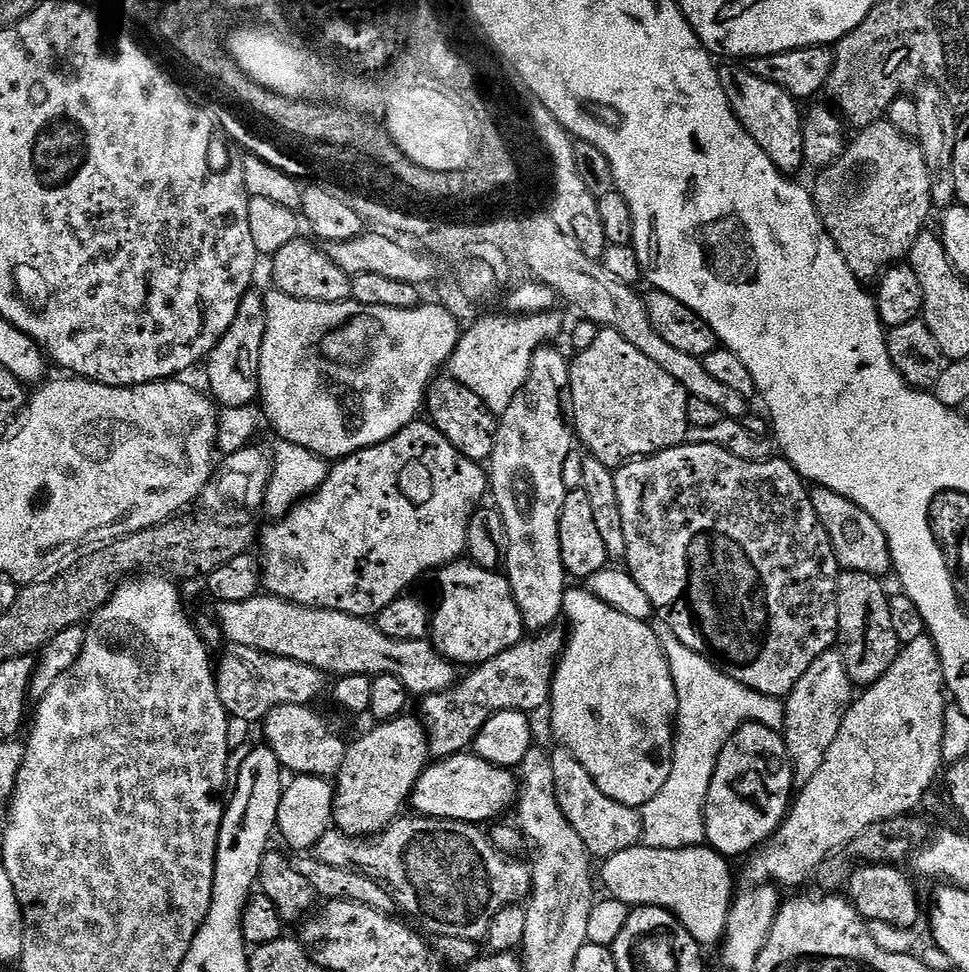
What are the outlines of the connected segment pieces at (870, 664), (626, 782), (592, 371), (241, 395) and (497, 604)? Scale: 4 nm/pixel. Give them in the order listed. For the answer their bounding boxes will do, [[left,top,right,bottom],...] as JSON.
[[836,570,902,686],[550,586,676,809],[568,328,689,470],[206,290,266,408],[430,562,526,664]]

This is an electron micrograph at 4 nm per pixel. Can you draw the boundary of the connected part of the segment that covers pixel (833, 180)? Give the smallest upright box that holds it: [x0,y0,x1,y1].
[814,122,934,282]

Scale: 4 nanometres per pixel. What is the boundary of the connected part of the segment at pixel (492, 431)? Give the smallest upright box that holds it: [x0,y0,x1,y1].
[426,378,498,462]

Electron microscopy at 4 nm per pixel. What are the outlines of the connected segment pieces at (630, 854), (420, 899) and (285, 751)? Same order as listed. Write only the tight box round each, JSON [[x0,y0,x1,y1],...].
[[602,844,734,947],[314,818,532,941],[262,704,346,778]]

